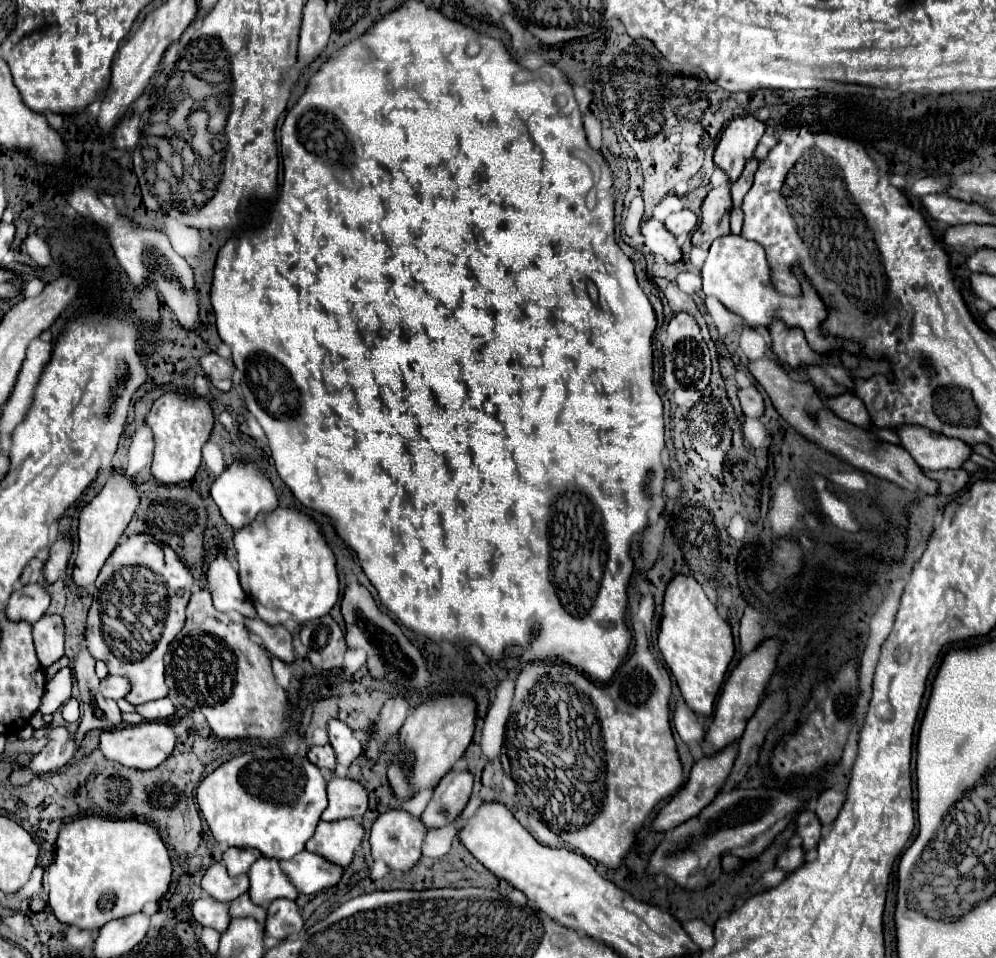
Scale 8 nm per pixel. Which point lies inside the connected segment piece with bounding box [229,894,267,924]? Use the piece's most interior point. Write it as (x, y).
(241, 908)

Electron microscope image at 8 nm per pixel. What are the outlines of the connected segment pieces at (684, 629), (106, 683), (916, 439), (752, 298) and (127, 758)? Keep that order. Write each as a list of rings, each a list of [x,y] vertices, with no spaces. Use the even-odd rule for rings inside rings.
[[[675,576],[669,582],[663,600],[663,620],[661,620],[657,644],[663,654],[663,660],[673,672],[677,686],[687,702],[687,704],[679,704],[673,712],[675,730],[687,746],[699,744],[705,738],[705,730],[695,714],[701,716],[713,714],[715,700],[725,680],[729,662],[733,660],[735,654],[735,644],[733,644],[733,634],[729,624],[719,616],[717,608],[709,602],[709,598],[705,596],[703,588],[695,578]]]
[[[107,676],[99,684],[101,696],[111,698],[111,700],[119,700],[121,696],[125,696],[127,688],[129,688],[129,684],[127,684],[127,680],[123,680],[123,676]]]
[[[899,426],[895,428],[895,434],[899,436],[901,446],[923,470],[961,468],[971,454],[971,448],[965,442],[939,436],[923,426]]]
[[[733,234],[717,238],[709,248],[709,256],[701,268],[701,276],[703,276],[703,292],[707,296],[717,298],[731,312],[739,314],[747,326],[769,326],[771,320],[777,316],[785,324],[789,322],[791,326],[803,328],[815,352],[827,352],[827,348],[831,348],[831,340],[819,336],[819,320],[823,320],[823,304],[819,304],[819,296],[815,296],[815,292],[807,292],[807,296],[799,298],[779,296],[771,288],[769,266],[761,244],[743,240],[743,236],[733,236]]]
[[[143,722],[137,726],[123,726],[125,730],[107,730],[101,734],[99,750],[103,756],[111,762],[117,762],[127,768],[139,768],[139,770],[153,770],[157,768],[175,748],[175,734],[173,728],[165,722]],[[139,728],[139,732],[131,730]]]

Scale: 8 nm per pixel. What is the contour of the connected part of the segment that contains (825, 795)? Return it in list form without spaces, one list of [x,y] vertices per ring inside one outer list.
[[[823,790],[819,794],[819,800],[815,802],[815,814],[817,814],[821,826],[825,828],[825,832],[831,828],[831,822],[835,820],[841,804],[843,804],[843,792]]]

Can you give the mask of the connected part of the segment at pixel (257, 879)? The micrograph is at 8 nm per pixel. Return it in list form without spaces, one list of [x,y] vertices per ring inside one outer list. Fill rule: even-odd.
[[[261,856],[249,870],[249,894],[253,898],[255,904],[267,904],[273,902],[277,898],[287,898],[287,900],[295,900],[297,898],[297,890],[295,886],[287,880],[287,876],[283,876],[279,862]],[[253,888],[257,888],[259,892],[253,892]]]

